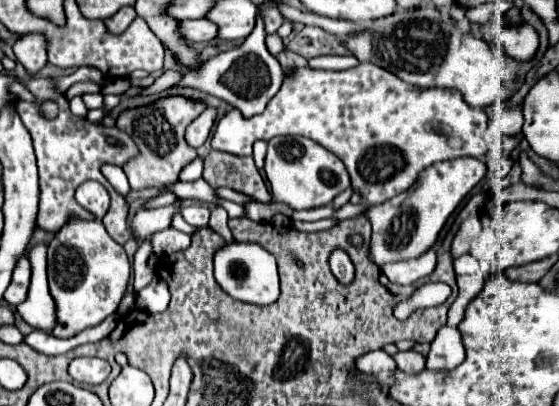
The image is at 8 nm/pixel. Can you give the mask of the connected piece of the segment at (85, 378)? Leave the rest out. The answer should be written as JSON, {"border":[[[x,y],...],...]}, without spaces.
{"border":[[[74,358],[70,362],[70,376],[80,384],[100,384],[108,378],[110,364],[102,358]]]}

